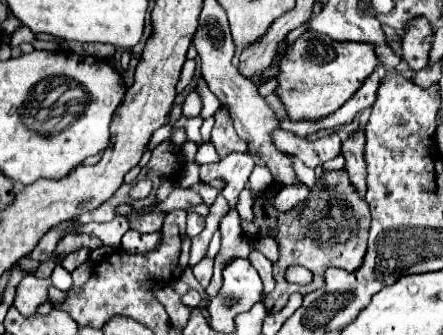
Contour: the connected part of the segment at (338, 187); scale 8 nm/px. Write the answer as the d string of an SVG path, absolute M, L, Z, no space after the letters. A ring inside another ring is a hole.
M330 170L322 172L322 178L316 180L312 186L308 200L300 204L298 208L292 208L288 212L280 212L274 208L274 198L278 190L282 188L280 182L272 182L258 198L254 198L254 220L248 222L240 218L242 226L242 236L260 240L266 236L272 236L276 232L276 242L280 256L274 262L274 278L278 282L276 290L268 294L268 300L264 300L264 306L270 314L280 312L286 306L286 298L294 292L308 294L312 290L322 288L324 284L324 270L334 266L334 268L344 268L348 272L356 270L362 264L362 258L366 254L366 240L368 240L368 228L370 228L370 212L368 212L368 202L352 188L352 182L348 180L348 172L342 170ZM292 264L306 266L314 274L314 282L310 286L290 286L284 280L284 270Z

